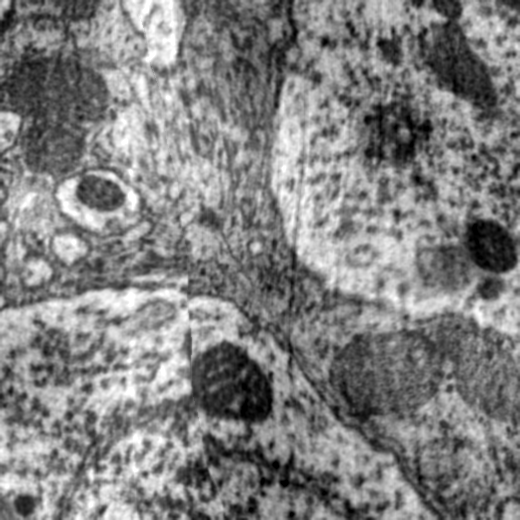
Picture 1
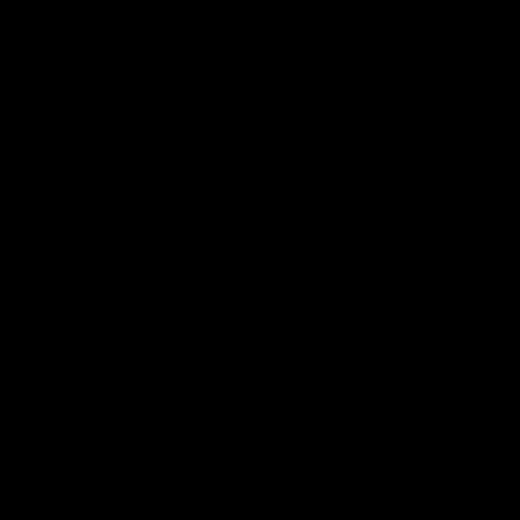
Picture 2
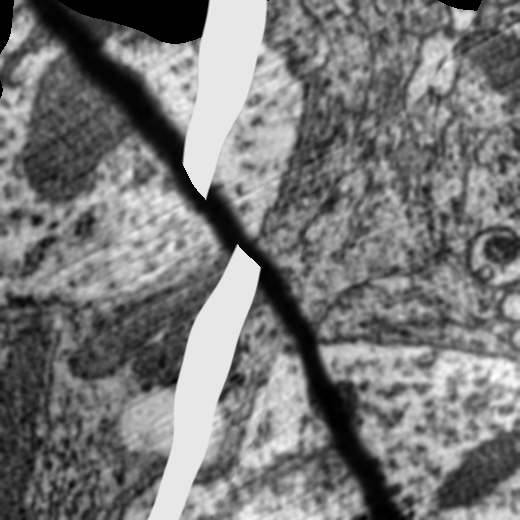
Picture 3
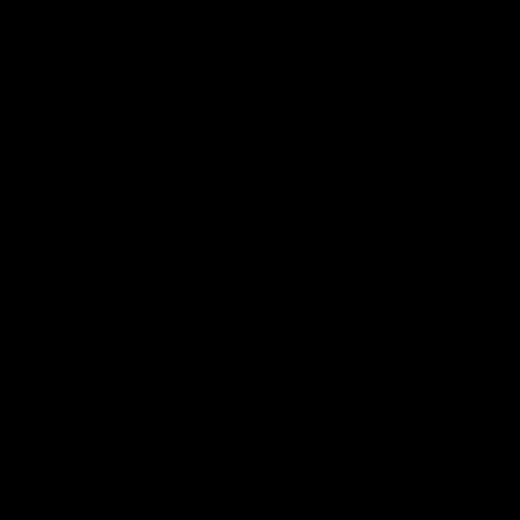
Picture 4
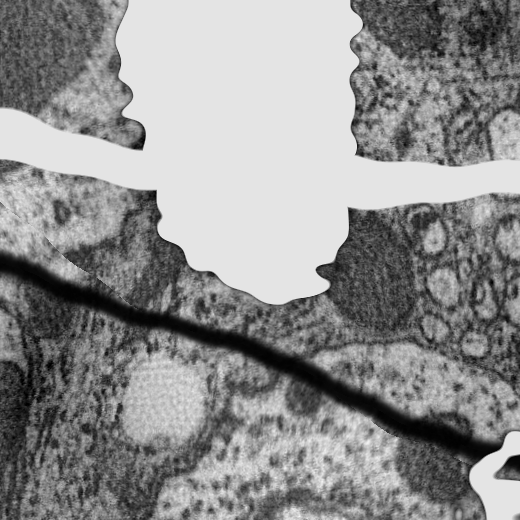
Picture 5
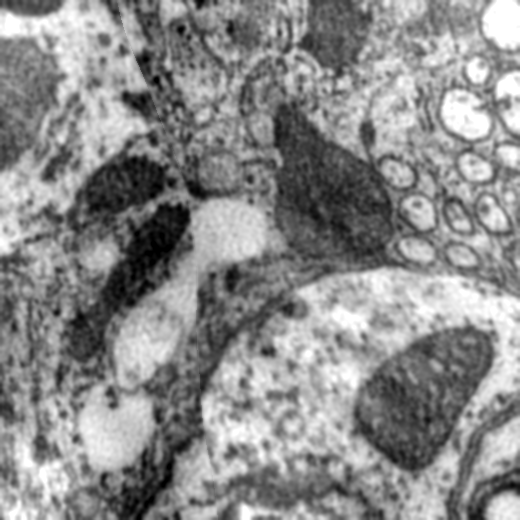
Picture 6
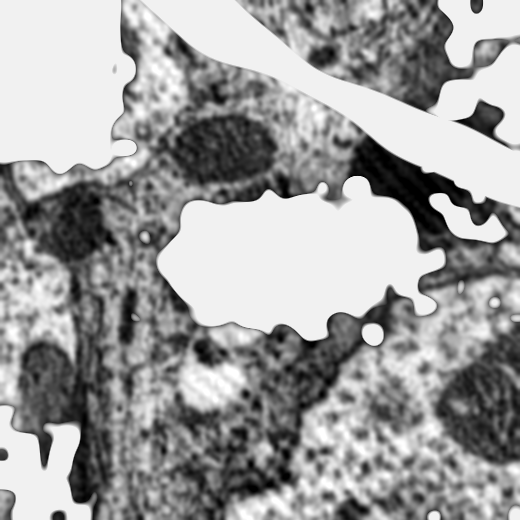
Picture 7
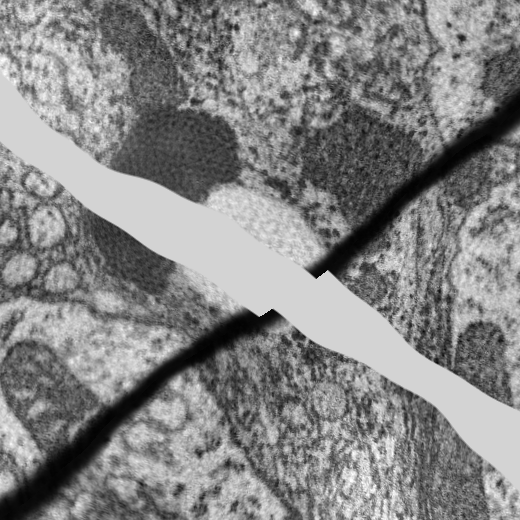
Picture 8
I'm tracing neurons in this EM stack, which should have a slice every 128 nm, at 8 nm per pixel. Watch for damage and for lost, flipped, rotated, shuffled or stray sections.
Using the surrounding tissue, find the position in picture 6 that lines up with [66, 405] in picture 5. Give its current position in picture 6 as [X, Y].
[19, 449]

